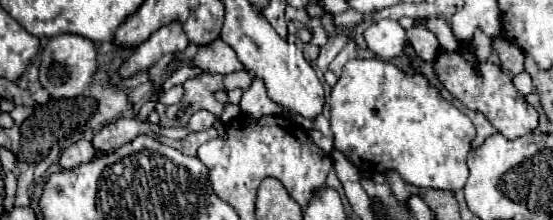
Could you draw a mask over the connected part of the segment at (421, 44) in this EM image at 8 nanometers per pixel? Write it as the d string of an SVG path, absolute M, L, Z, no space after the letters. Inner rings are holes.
M411 26L407 32L407 38L411 46L415 48L417 56L423 60L433 60L439 52L439 40L435 34L419 34L419 26Z

